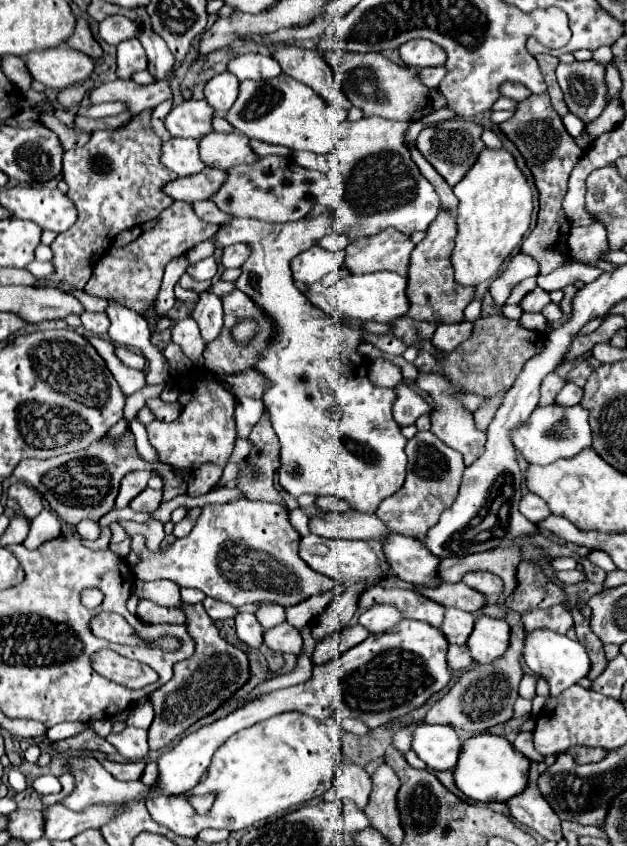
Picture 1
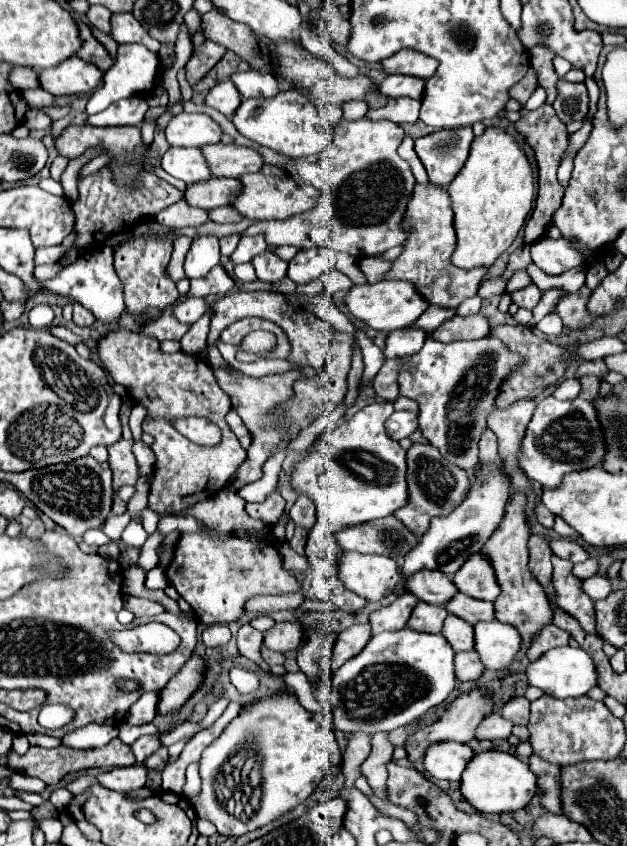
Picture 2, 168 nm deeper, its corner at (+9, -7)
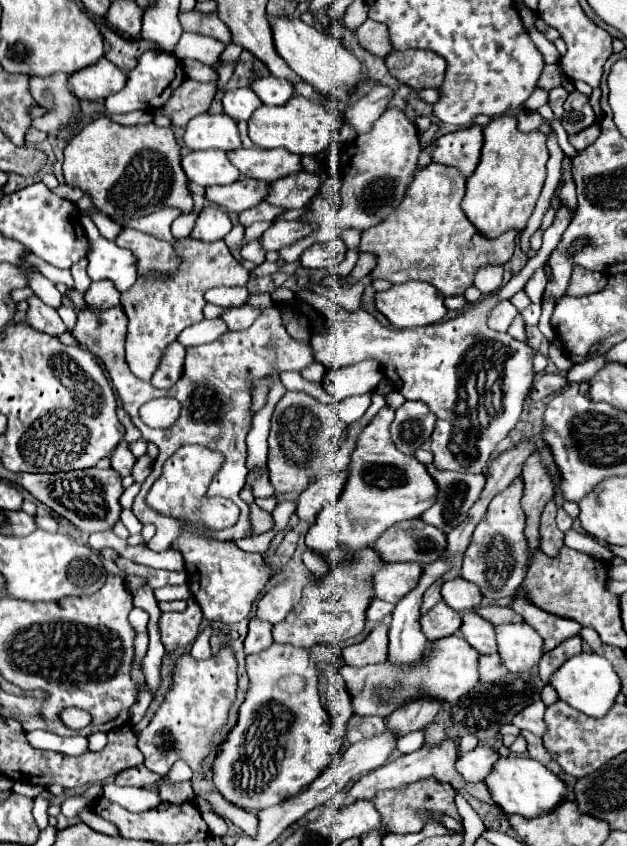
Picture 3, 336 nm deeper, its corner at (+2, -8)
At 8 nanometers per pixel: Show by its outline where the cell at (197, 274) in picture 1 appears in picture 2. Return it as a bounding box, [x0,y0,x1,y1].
[185,236,219,278]

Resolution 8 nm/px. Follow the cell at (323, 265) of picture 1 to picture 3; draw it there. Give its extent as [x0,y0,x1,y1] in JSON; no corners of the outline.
[300,237,346,269]

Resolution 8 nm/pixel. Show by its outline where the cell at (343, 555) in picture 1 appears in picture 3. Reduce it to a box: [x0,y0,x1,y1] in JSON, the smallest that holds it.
[372,563,422,603]

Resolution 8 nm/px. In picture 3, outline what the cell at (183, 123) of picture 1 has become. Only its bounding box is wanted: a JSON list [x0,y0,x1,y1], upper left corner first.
[184,113,242,151]

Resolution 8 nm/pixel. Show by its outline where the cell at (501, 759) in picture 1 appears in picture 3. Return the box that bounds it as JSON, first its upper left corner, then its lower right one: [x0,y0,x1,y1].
[484,757,566,819]

